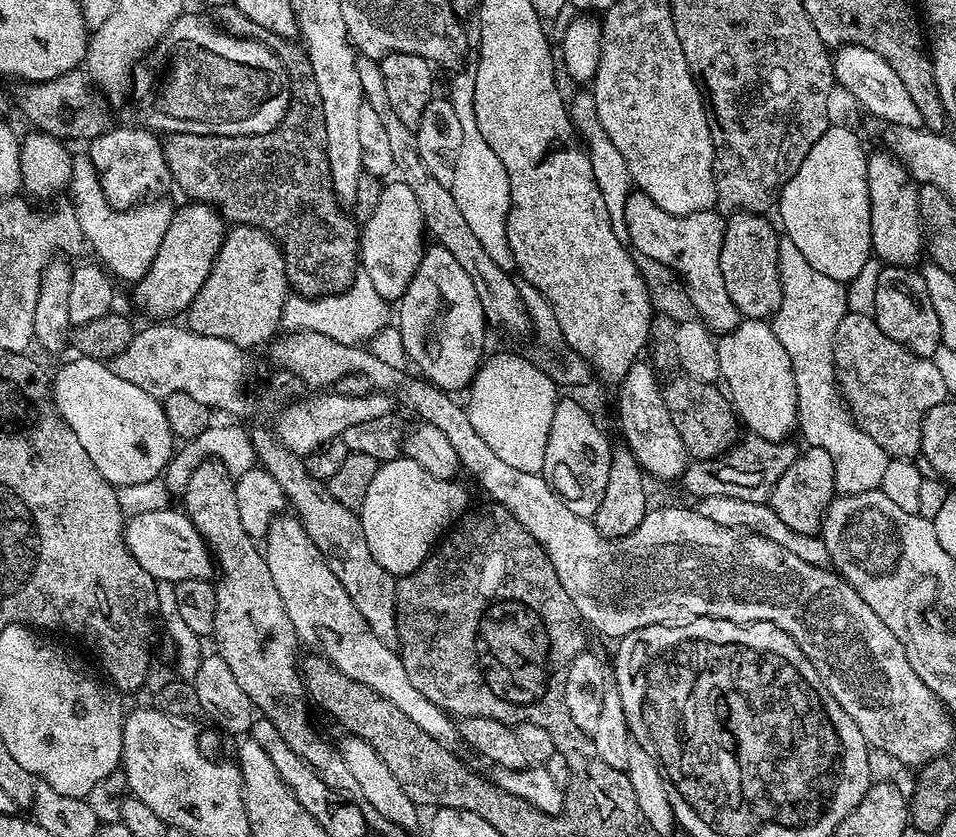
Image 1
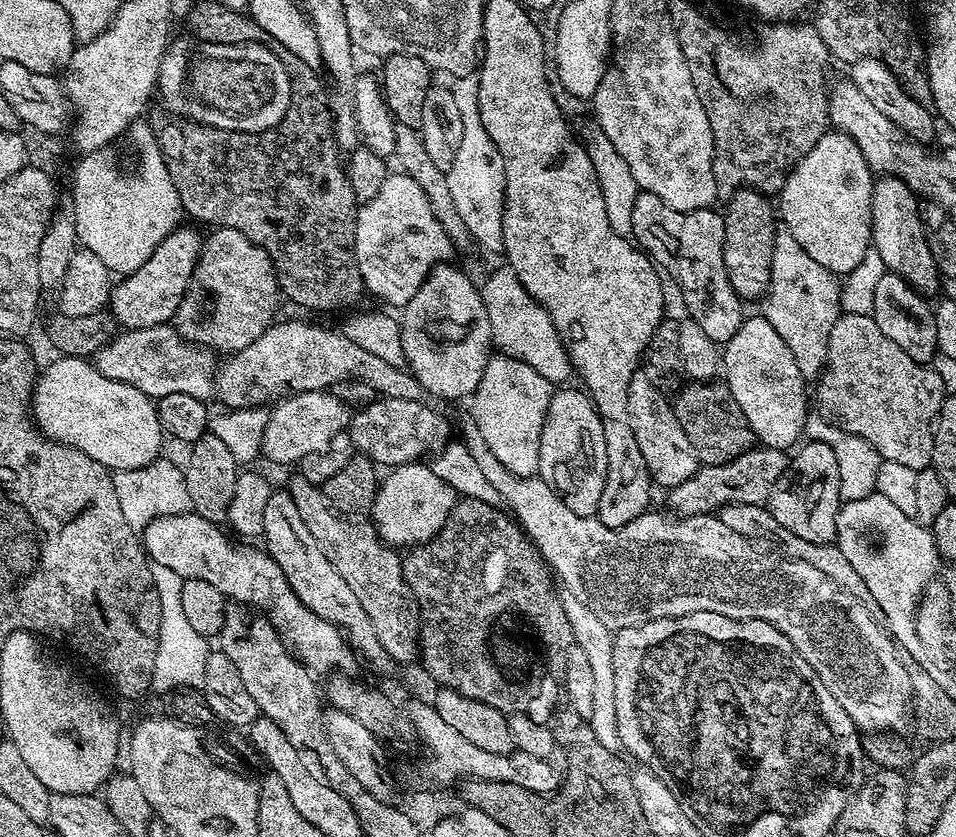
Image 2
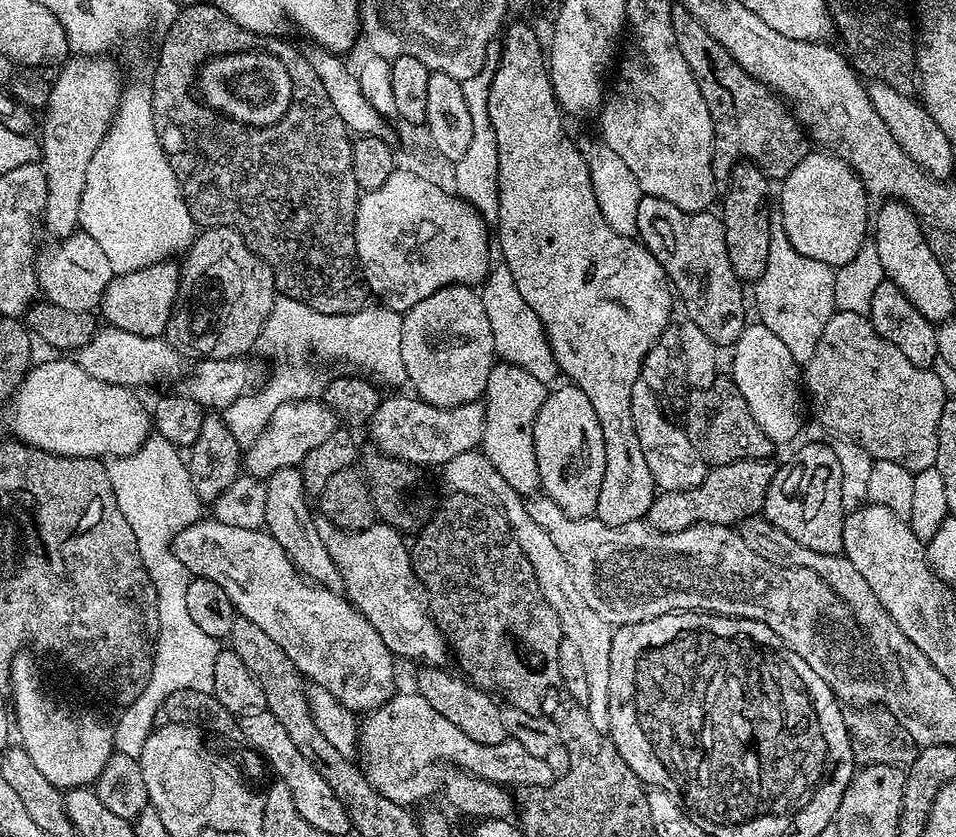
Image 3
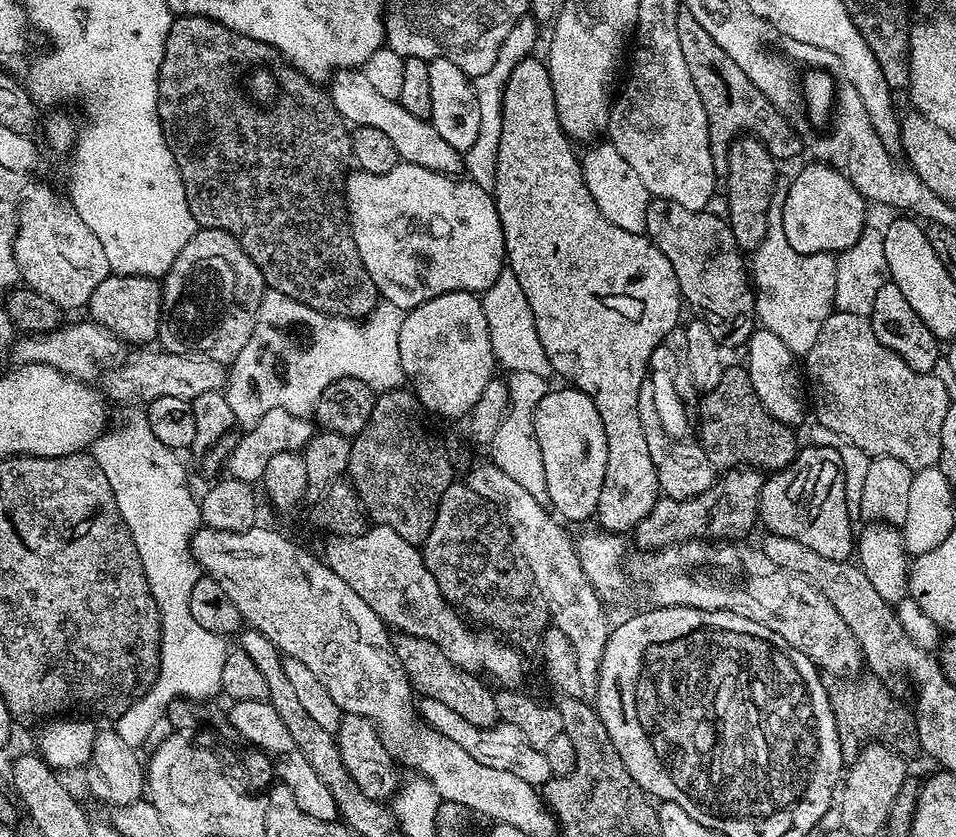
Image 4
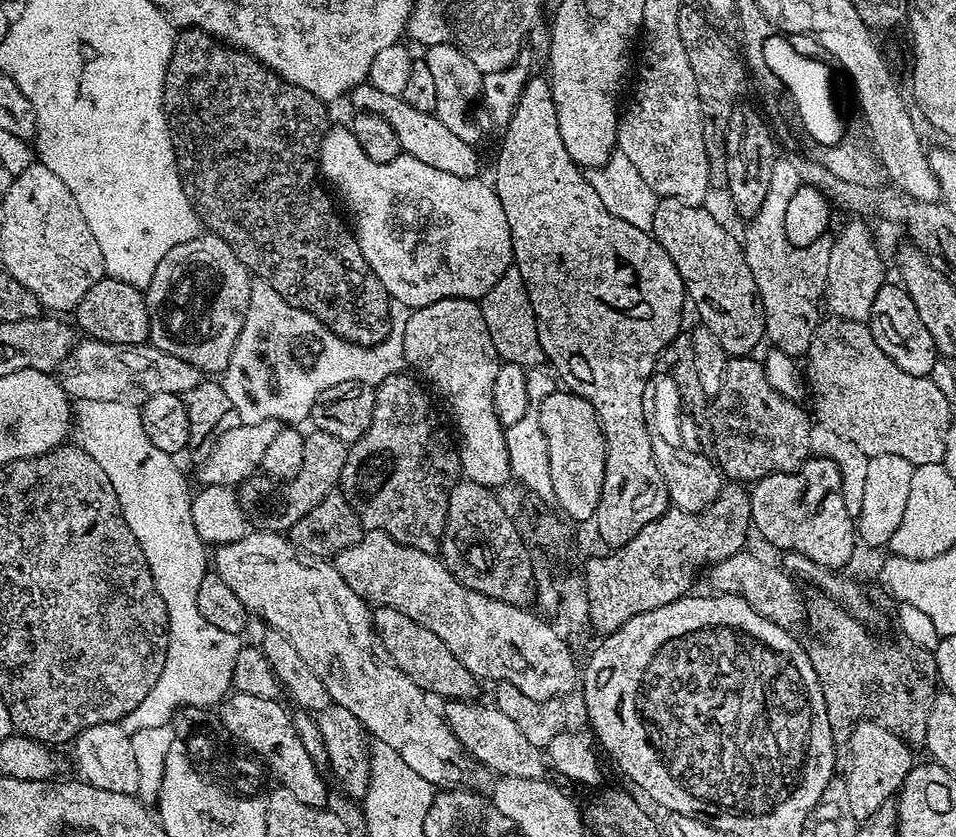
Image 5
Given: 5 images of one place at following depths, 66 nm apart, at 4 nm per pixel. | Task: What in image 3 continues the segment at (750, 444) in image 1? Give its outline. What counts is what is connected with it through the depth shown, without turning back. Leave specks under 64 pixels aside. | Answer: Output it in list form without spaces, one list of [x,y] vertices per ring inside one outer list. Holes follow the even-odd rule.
[[[740,460],[729,465],[709,467],[706,478],[690,490],[660,492],[648,511],[647,523],[661,532],[677,532],[695,524],[739,526],[752,516],[763,513],[766,494],[777,465],[768,460]]]

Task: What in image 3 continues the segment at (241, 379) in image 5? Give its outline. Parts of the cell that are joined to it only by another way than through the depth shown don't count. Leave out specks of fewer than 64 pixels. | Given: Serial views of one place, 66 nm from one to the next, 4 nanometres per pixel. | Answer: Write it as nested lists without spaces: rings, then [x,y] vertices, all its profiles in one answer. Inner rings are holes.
[[[280,296],[274,303],[266,322],[260,331],[260,337],[256,339],[255,351],[261,352],[264,356],[269,356],[273,360],[272,373],[268,376],[268,381],[260,389],[249,391],[242,398],[238,398],[228,408],[223,409],[222,415],[230,434],[234,434],[234,442],[240,444],[241,449],[248,449],[251,444],[266,430],[274,410],[291,400],[307,400],[313,395],[316,388],[316,376],[312,373],[312,368],[308,365],[308,352],[317,352],[320,356],[325,356],[328,360],[345,360],[348,364],[353,364],[353,369],[363,370],[371,374],[377,381],[385,380],[388,384],[404,384],[408,379],[406,366],[402,366],[402,326],[404,317],[392,308],[386,308],[379,302],[369,303],[360,308],[354,314],[322,314],[317,308],[306,306],[289,296]]]

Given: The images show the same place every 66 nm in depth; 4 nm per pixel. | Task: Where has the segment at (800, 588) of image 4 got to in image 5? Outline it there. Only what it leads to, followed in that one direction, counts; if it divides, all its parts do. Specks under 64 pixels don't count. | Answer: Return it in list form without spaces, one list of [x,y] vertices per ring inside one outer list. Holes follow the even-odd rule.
[[[745,550],[726,558],[722,562],[711,565],[712,584],[717,593],[737,596],[742,598],[747,607],[758,610],[762,618],[774,622],[778,626],[792,630],[795,624],[805,619],[806,607],[804,600],[800,597],[800,592],[796,589],[796,584],[791,575],[783,567],[775,568],[772,564],[767,564],[764,560],[759,560],[756,556],[751,556],[751,551]]]

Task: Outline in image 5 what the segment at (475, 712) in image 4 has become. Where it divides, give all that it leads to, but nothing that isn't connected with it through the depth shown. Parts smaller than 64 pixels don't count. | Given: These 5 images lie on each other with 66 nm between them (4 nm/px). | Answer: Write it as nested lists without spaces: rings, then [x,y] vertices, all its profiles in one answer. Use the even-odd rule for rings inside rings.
[[[377,607],[372,612],[372,626],[376,629],[381,649],[391,660],[392,665],[402,670],[402,674],[411,678],[414,686],[418,686],[424,693],[431,694],[433,697],[444,696],[445,701],[472,702],[479,697],[476,696],[480,692],[479,686],[481,687],[478,677],[470,674],[466,666],[462,666],[462,662],[458,662],[458,658],[450,654],[446,642],[442,642],[442,638],[438,638],[434,630],[426,630],[426,626],[414,622],[412,618],[406,618],[406,614],[398,610],[382,607]]]

